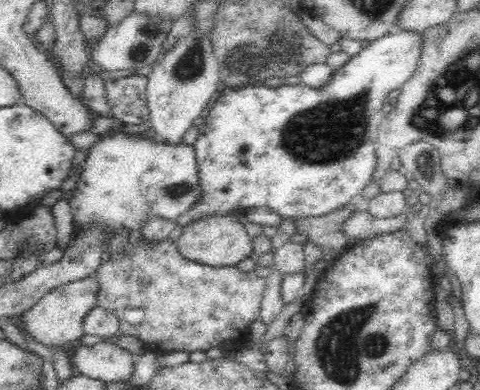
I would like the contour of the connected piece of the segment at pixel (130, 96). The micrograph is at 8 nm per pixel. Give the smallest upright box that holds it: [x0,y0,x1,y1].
[105,76,149,124]

